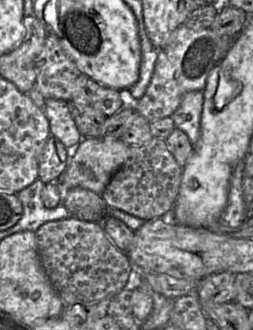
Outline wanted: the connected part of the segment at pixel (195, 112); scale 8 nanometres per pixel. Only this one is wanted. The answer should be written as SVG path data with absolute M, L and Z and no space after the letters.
M189 91L183 96L178 109L171 115L175 127L187 134L192 145L200 139L203 102L203 91Z

